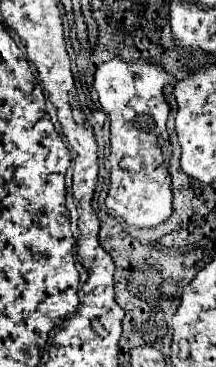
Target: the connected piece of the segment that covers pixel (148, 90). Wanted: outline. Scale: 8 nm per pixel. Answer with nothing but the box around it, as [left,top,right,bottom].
[94,58,183,228]

